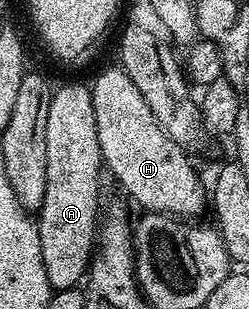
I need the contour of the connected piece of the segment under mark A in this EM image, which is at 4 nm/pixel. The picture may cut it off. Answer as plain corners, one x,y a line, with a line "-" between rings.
87,83
64,84
61,88
59,85
52,93
50,110
46,114
46,194
38,213
42,262
46,266
50,286
57,292
77,287
90,267
98,240
96,215
100,212
100,172
102,161
98,146
98,122
91,87

